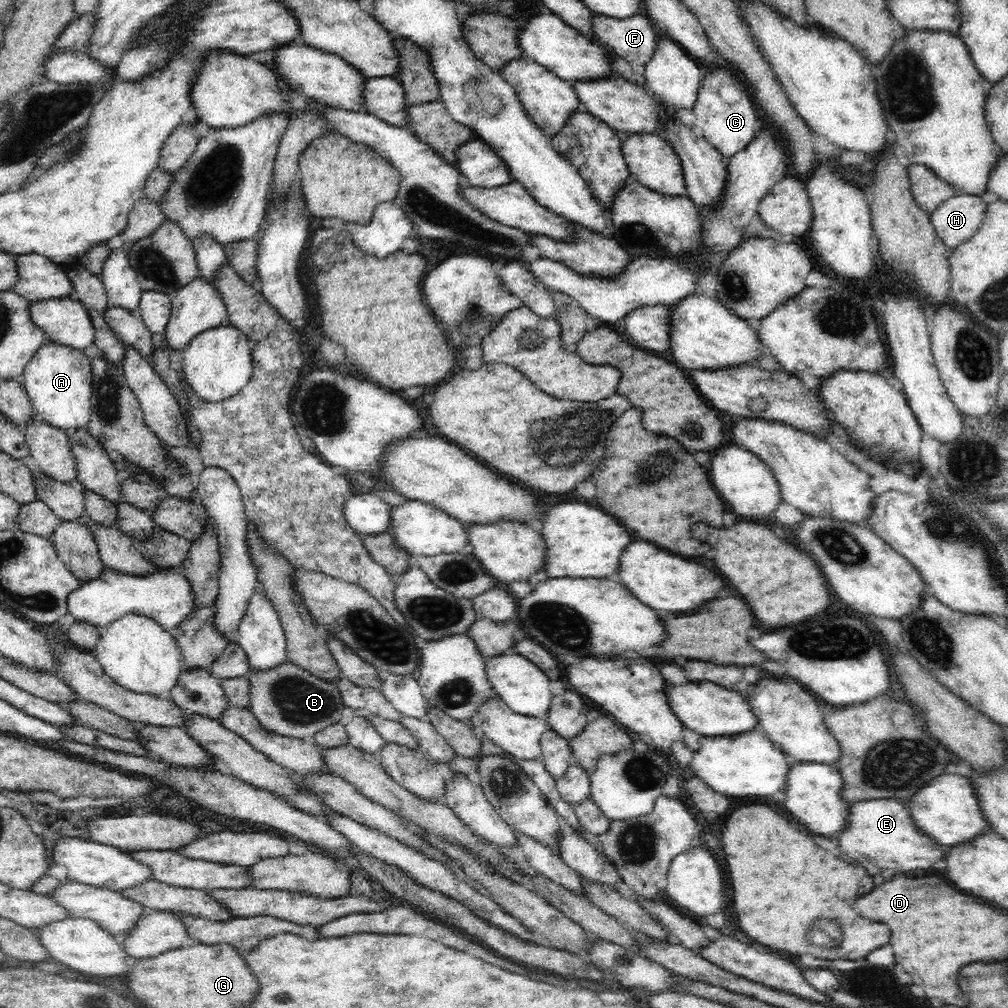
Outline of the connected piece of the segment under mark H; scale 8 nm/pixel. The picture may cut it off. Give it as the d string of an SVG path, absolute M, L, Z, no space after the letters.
M976 194L954 195L931 213L932 227L946 248L953 251L976 234L988 206Z

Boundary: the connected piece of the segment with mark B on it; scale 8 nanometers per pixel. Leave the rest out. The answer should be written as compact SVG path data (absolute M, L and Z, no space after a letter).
M282 662L270 670L250 670L250 711L264 730L290 738L308 740L318 730L324 730L346 718L344 705L336 683L318 679L294 662Z

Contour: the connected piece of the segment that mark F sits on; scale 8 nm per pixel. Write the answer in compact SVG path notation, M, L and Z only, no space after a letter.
M642 11L628 18L610 18L608 15L593 13L594 37L625 61L645 65L652 58L659 33Z

